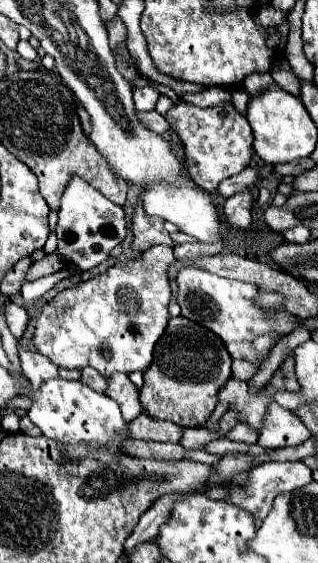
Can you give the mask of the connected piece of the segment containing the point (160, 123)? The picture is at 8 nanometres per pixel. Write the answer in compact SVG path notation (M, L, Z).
M151 110L151 112L139 112L139 116L141 116L141 120L145 120L145 124L151 130L155 130L159 134L165 134L165 132L171 130L171 124L167 124L167 120L159 112L155 112L155 110Z

